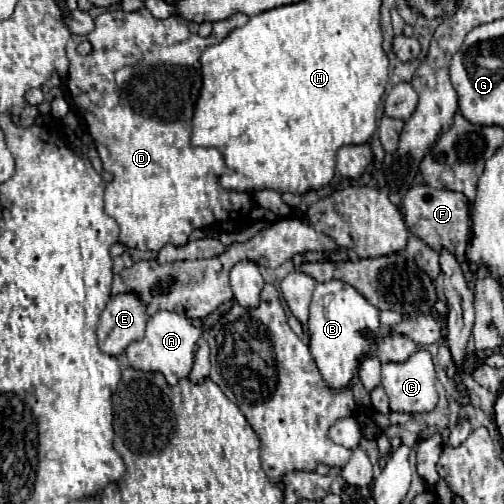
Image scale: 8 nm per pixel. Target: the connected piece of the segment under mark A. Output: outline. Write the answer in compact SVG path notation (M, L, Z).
M156 312L148 318L146 336L142 340L134 340L126 348L126 358L132 368L142 372L160 372L164 374L170 386L176 386L178 380L188 378L194 358L196 358L196 340L200 340L202 330L196 328L189 318L182 318L174 312Z

